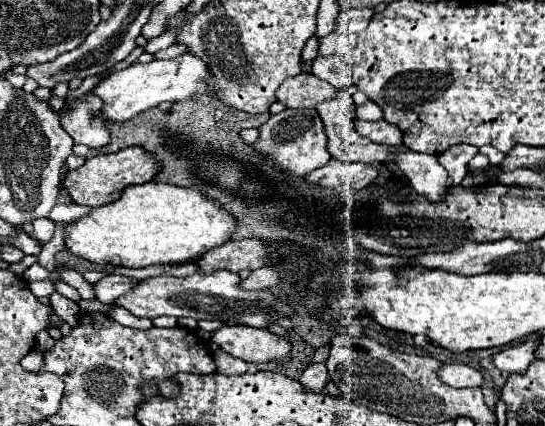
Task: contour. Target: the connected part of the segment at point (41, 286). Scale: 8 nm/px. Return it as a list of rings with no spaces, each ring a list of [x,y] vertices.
[[[54,270],[49,279],[29,282],[28,288],[37,298],[49,296],[56,291],[55,283],[59,281],[62,281],[59,272]]]

